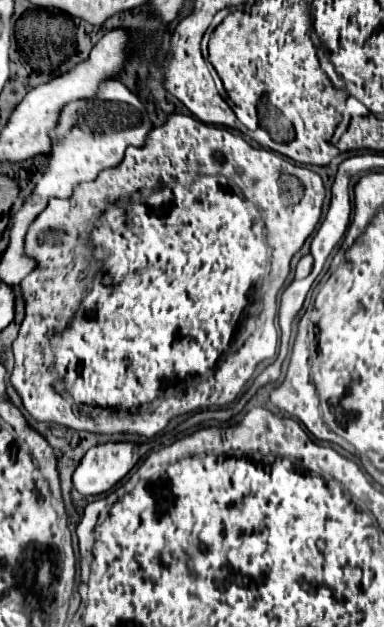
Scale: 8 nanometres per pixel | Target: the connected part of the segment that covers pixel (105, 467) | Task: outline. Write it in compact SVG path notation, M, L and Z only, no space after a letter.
M104 443L92 447L74 471L72 483L82 495L110 491L148 451L152 443Z

